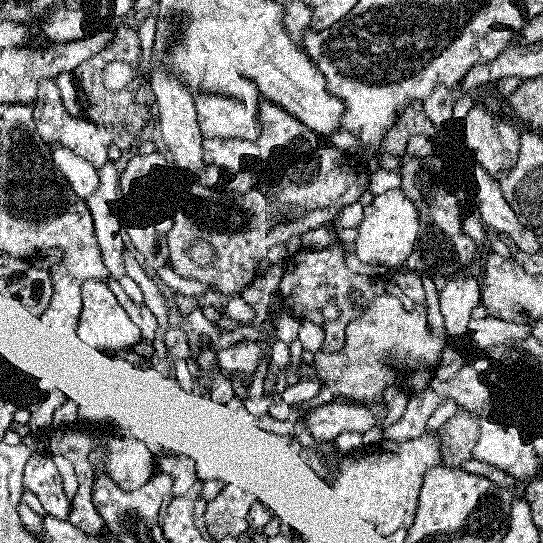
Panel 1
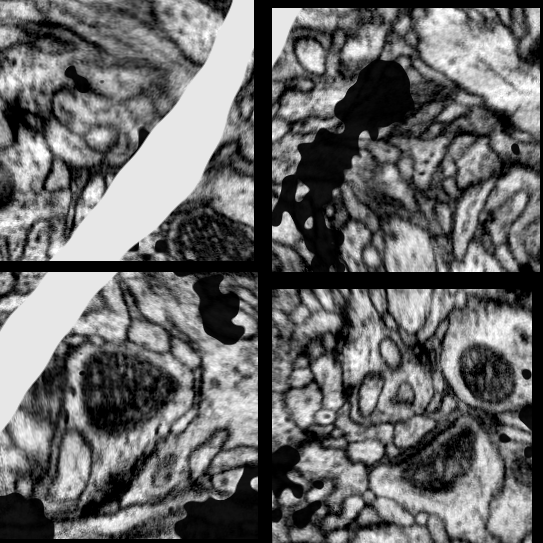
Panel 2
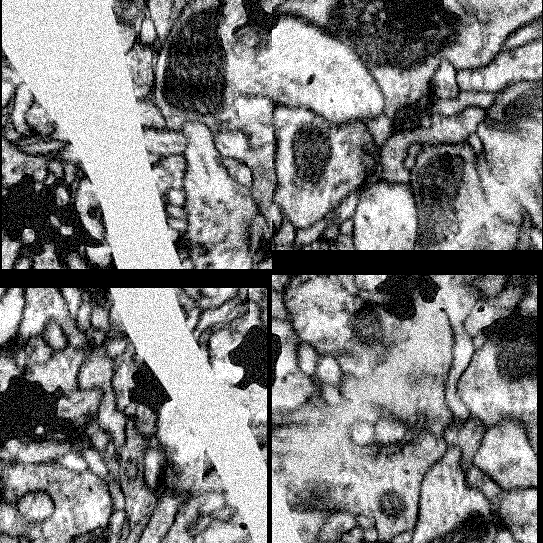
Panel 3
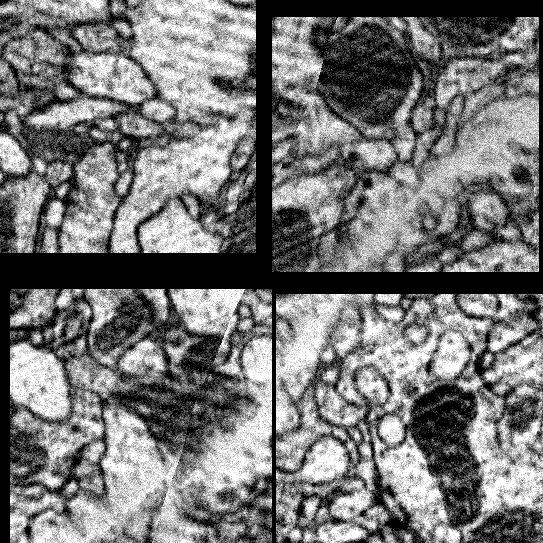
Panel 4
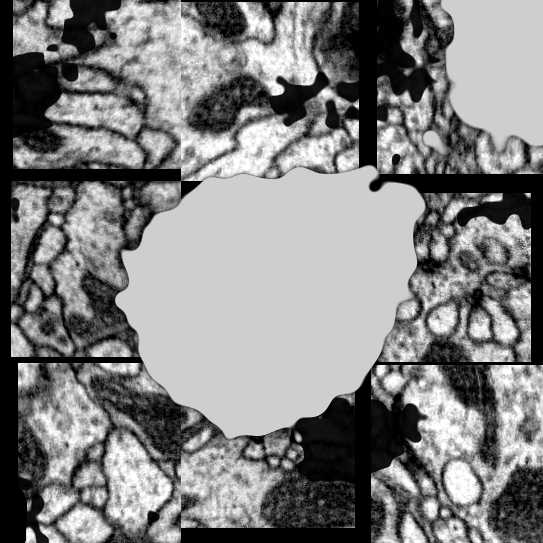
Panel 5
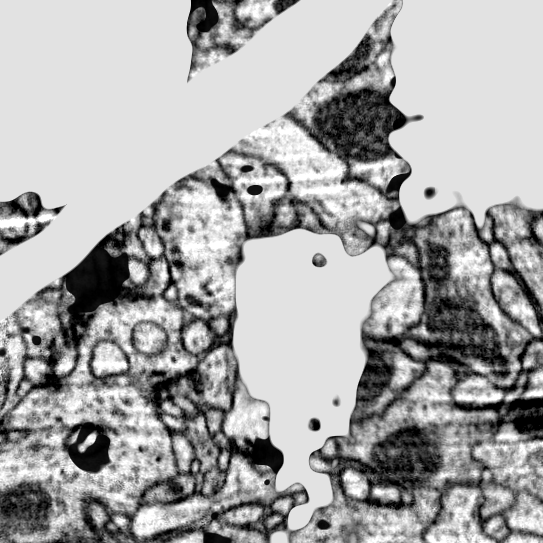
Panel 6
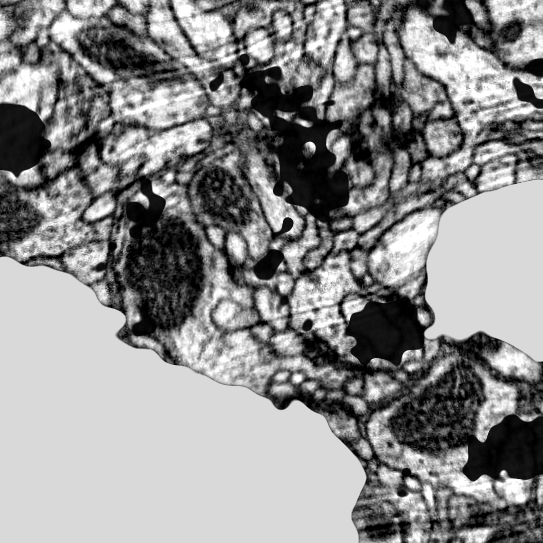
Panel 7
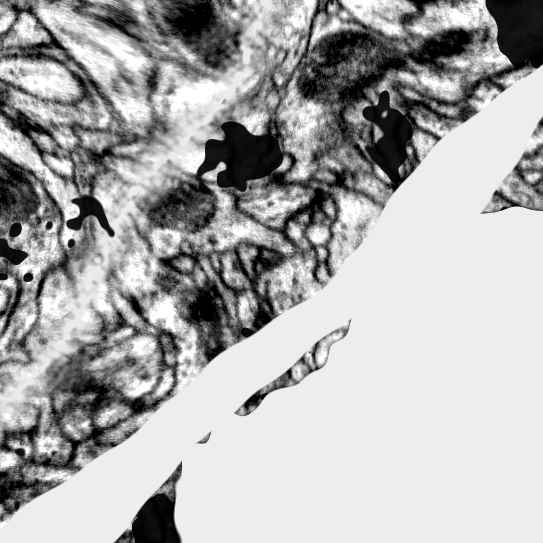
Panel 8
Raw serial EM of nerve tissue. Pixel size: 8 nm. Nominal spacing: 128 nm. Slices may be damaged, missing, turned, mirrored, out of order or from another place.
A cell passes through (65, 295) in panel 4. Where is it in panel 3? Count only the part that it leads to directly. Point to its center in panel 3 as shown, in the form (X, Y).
(514, 372)

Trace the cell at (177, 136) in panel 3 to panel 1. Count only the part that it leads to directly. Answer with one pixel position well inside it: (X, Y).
(90, 142)

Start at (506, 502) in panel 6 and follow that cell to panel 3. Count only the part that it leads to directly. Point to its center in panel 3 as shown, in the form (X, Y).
(470, 434)

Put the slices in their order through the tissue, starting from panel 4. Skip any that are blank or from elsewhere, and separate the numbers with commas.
4, 5, 6, 3, 1, 8, 2, 7

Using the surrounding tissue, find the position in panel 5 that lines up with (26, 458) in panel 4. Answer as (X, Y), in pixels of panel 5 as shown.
(28, 471)

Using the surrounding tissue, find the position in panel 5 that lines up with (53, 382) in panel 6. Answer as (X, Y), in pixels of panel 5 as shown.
(494, 356)

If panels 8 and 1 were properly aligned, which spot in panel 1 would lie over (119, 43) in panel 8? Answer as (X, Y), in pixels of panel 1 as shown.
(170, 36)

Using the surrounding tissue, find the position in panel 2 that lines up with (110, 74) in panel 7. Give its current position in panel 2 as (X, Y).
(43, 40)

